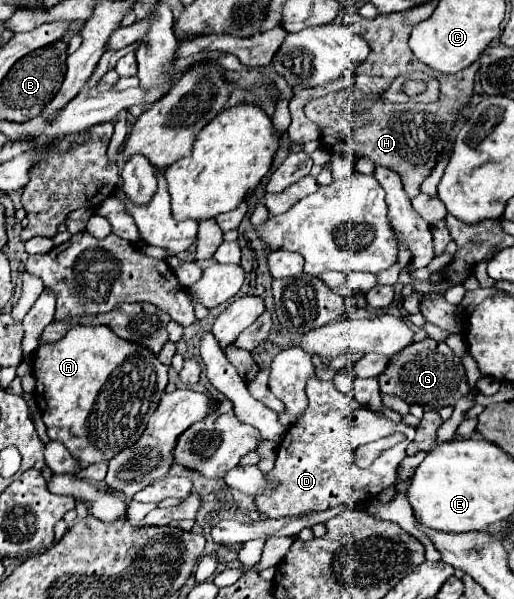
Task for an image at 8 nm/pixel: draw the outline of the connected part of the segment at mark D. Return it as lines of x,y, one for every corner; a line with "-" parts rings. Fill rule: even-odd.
315,375
307,379
305,387
309,405
293,427
279,443
275,467
267,473
269,487
255,495
257,511
269,519
299,517
305,513
319,513
337,505
365,503
377,497
383,489
395,485
395,471
405,457
407,445
415,437
415,429
403,423
395,423
375,411
359,405
345,393
341,393
333,381
321,381
-
391,433
403,433
405,443
395,445
375,459
375,465
361,469
353,461
353,451
363,445
387,437

